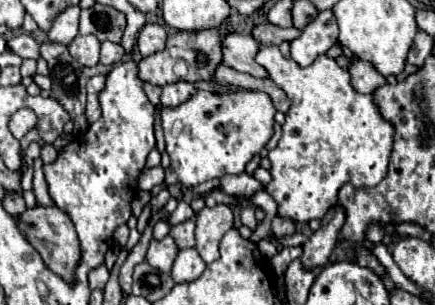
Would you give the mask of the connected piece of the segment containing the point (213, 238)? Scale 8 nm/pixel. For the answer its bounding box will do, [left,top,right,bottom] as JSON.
[196,204,234,262]

